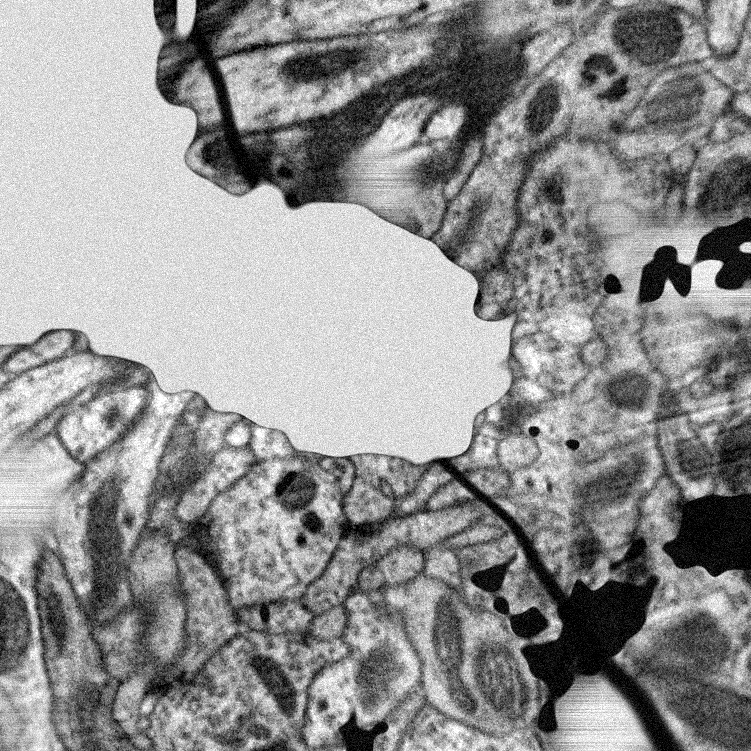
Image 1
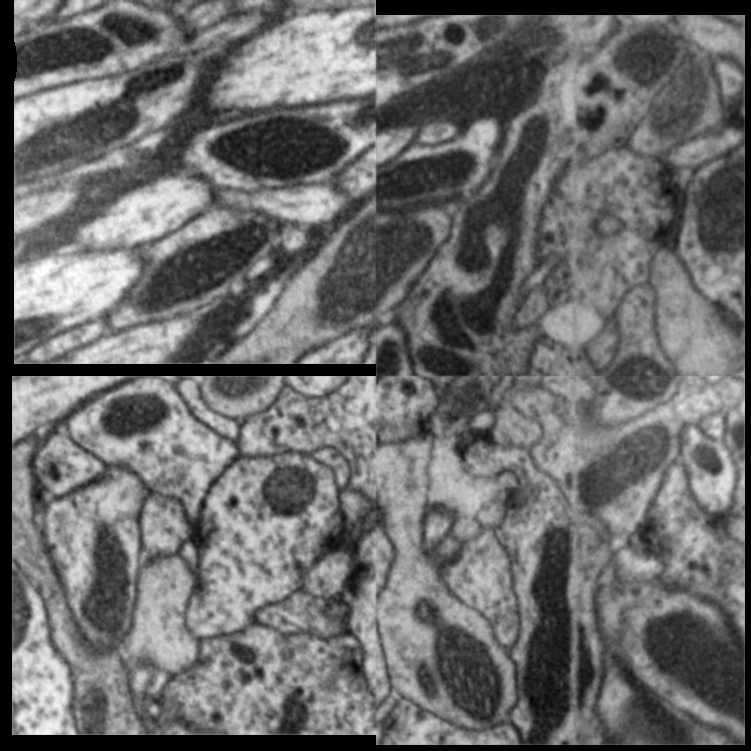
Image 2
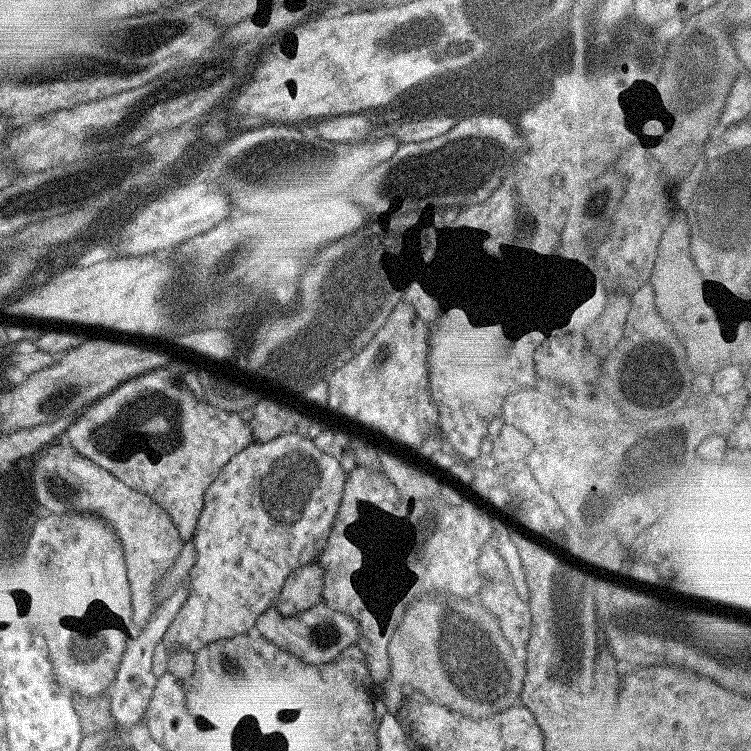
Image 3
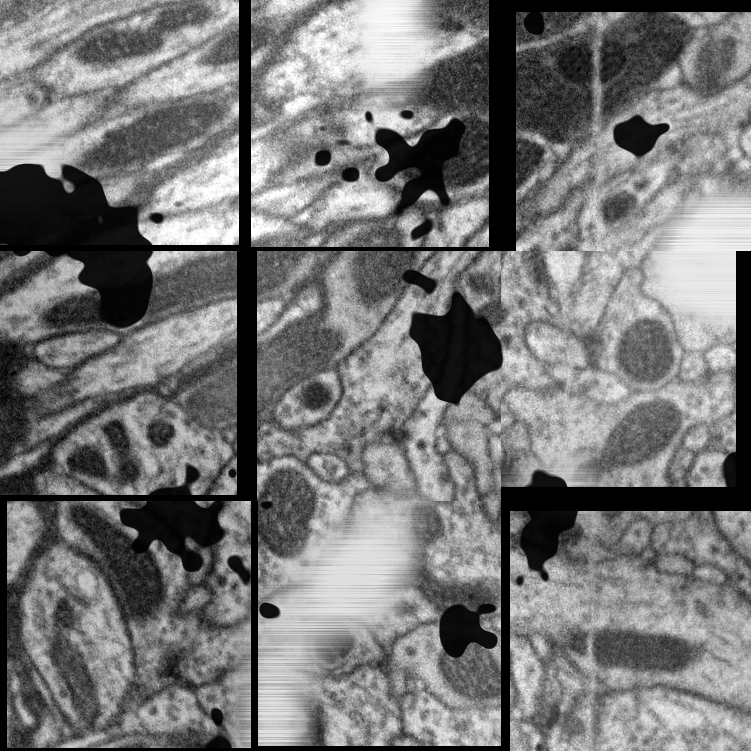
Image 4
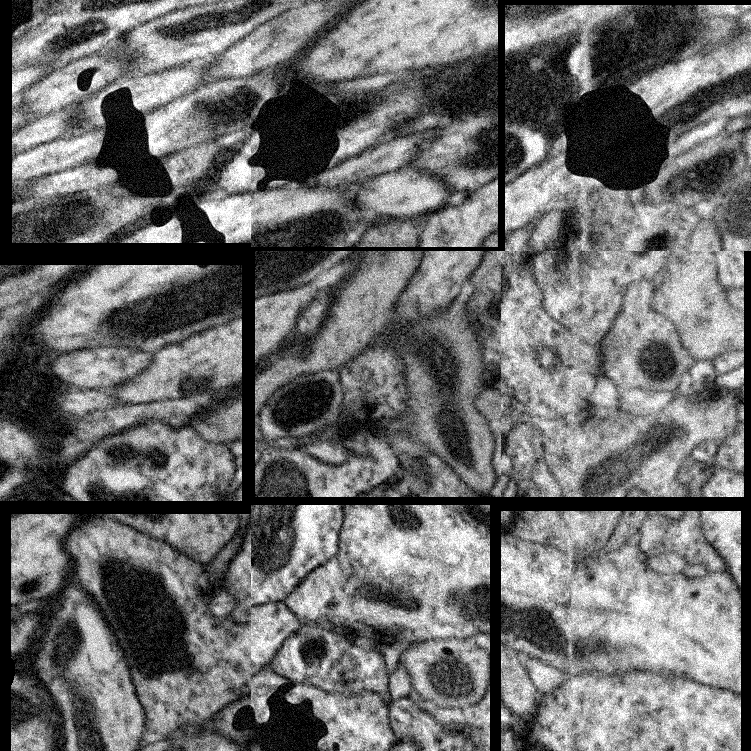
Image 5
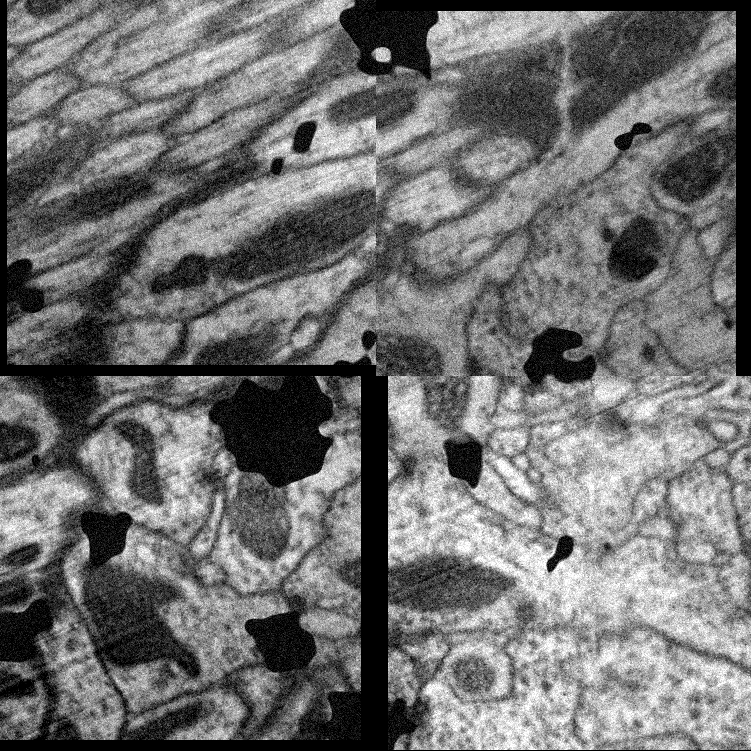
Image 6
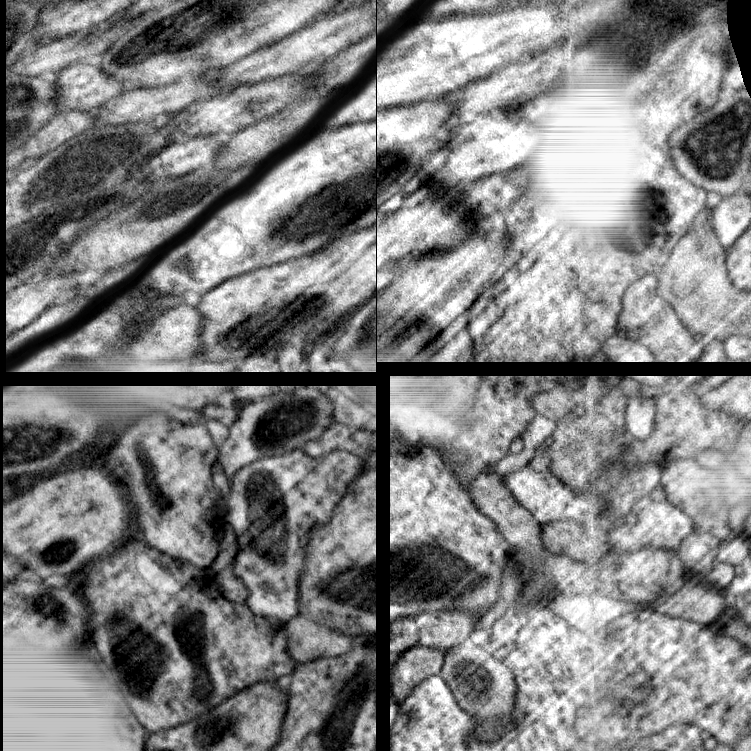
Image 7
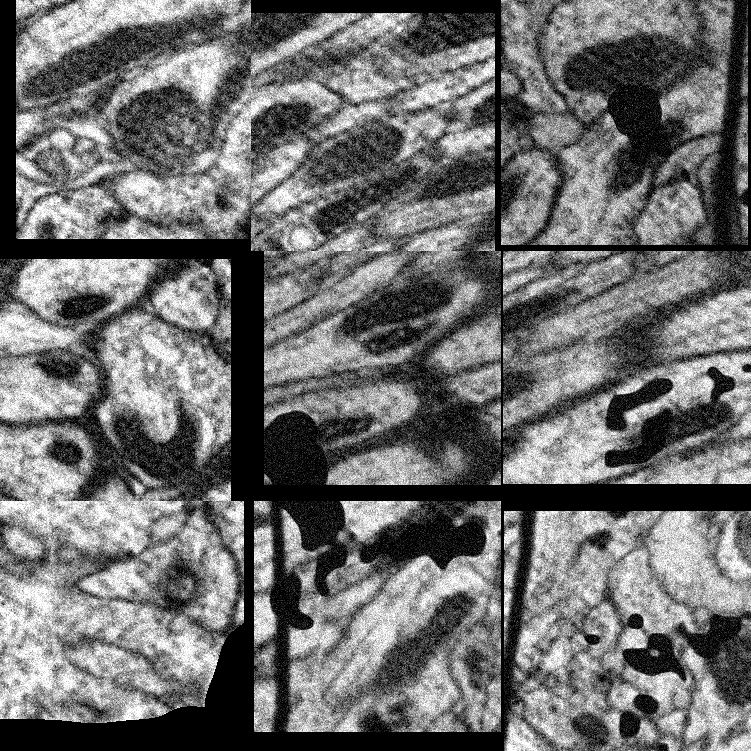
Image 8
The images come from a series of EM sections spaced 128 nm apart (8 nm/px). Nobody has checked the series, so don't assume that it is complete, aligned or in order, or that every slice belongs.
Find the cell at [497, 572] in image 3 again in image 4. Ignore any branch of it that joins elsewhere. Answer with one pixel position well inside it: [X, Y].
[526, 669]

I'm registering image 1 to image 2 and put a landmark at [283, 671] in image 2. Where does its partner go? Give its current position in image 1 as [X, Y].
[282, 680]

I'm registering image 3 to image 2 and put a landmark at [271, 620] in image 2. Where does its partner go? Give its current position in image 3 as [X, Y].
[264, 624]

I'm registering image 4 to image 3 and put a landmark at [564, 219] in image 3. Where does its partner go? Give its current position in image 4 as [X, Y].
[582, 224]

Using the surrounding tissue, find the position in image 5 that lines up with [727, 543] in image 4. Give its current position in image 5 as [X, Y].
[707, 543]

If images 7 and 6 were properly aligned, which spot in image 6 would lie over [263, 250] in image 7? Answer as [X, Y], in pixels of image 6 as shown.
[275, 258]

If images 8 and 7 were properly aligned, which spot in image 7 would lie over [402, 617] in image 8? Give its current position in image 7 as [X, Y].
[651, 112]

